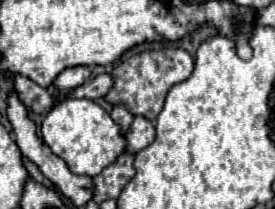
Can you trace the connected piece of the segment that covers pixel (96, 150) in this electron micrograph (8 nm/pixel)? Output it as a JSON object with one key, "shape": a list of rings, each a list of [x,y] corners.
{"shape":[[[66,98],[58,102],[42,122],[42,140],[44,144],[64,162],[74,174],[96,176],[108,164],[112,164],[126,148],[126,136],[120,126],[110,118],[110,114],[88,98]]]}

